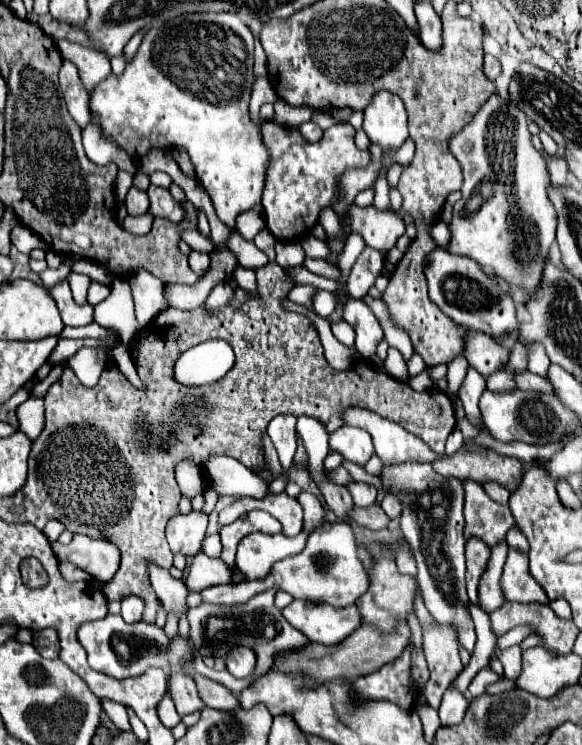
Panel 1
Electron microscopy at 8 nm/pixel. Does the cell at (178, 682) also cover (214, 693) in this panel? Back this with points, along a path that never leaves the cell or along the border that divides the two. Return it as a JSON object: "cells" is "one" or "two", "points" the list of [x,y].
{"cells":"two","points":[[192,675],[194,682],[198,687],[200,698],[205,702],[205,707]]}

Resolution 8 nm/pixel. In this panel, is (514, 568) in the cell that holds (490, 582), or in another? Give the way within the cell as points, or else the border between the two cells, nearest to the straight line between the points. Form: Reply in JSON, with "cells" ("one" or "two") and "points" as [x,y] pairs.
{"cells":"two","points":[[505,602],[504,595],[500,586],[500,580],[503,574],[504,564],[506,563],[508,557],[508,552]]}

